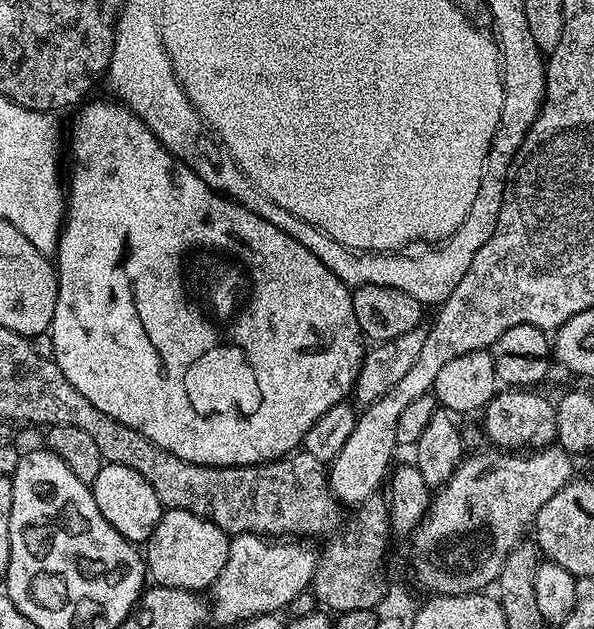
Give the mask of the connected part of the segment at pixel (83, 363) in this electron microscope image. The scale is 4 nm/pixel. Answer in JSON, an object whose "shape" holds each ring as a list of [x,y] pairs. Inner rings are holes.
{"shape":[[[115,101],[116,103],[90,102],[78,107],[79,115],[71,122],[71,183],[68,181],[65,186],[63,230],[59,233],[59,248],[53,255],[53,262],[59,275],[57,308],[53,312],[49,331],[51,346],[55,349],[53,361],[63,369],[67,378],[123,378],[123,406],[131,406],[131,422],[147,422],[147,438],[153,440],[153,444],[165,448],[165,452],[173,452],[173,456],[181,456],[181,460],[189,460],[193,464],[202,466],[256,466],[259,462],[273,462],[276,458],[284,458],[286,454],[298,451],[303,445],[305,432],[309,432],[309,428],[313,428],[313,424],[317,424],[317,420],[321,420],[321,416],[325,416],[329,408],[344,401],[352,393],[355,382],[359,378],[359,369],[365,353],[365,339],[359,331],[357,316],[353,312],[352,287],[345,285],[337,276],[333,276],[333,272],[329,272],[329,268],[325,268],[325,264],[321,264],[321,260],[317,260],[317,256],[313,256],[313,252],[309,252],[305,244],[297,244],[293,236],[281,232],[281,228],[269,224],[269,220],[257,216],[240,202],[231,201],[226,194],[209,188],[209,184],[205,184],[205,180],[201,180],[201,176],[197,176],[195,170],[177,164],[175,157],[159,143],[157,136],[153,136],[151,129],[135,115],[134,109],[118,101]]]}

